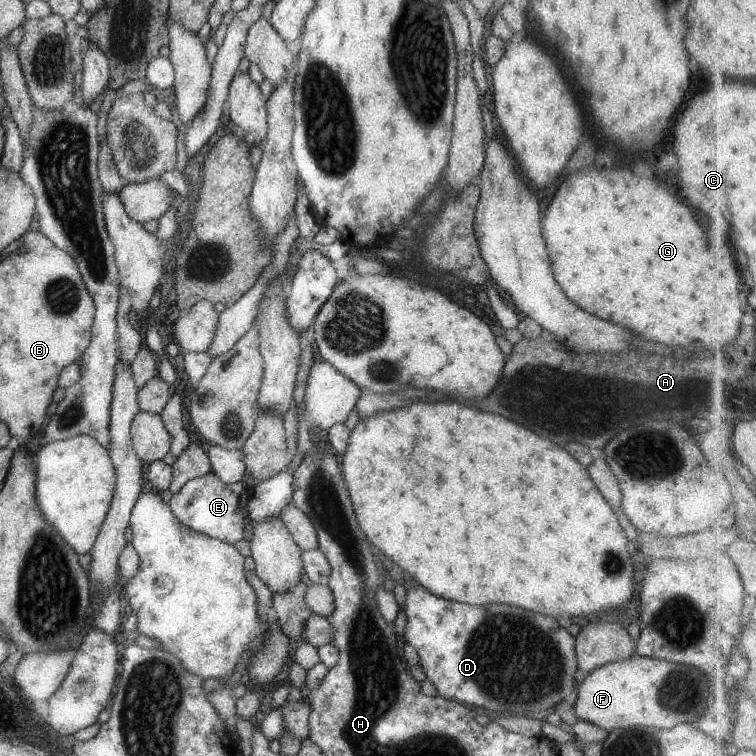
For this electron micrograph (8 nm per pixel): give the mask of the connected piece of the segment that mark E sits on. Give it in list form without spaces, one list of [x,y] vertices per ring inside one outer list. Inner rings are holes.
[[[209,472],[199,478],[188,480],[171,496],[168,500],[169,508],[173,516],[179,520],[183,526],[187,526],[192,531],[211,539],[233,544],[243,538],[243,529],[246,523],[251,523],[247,518],[247,512],[243,504],[239,504],[239,490],[247,490],[248,487],[243,482],[237,481],[231,485],[223,484],[213,474]],[[233,490],[237,490],[237,494]]]

